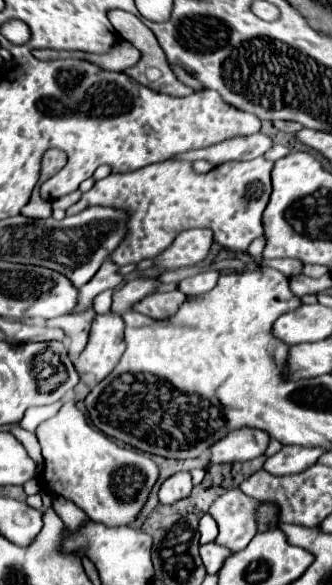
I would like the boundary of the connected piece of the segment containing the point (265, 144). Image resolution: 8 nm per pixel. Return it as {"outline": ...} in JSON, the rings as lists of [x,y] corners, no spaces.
{"outline":[[[257,132],[245,138],[227,138],[227,142],[217,142],[215,146],[207,146],[201,150],[191,150],[185,152],[181,156],[177,156],[177,160],[207,160],[213,166],[229,162],[229,160],[253,160],[257,156],[263,156],[269,148],[273,146],[271,138]]]}

